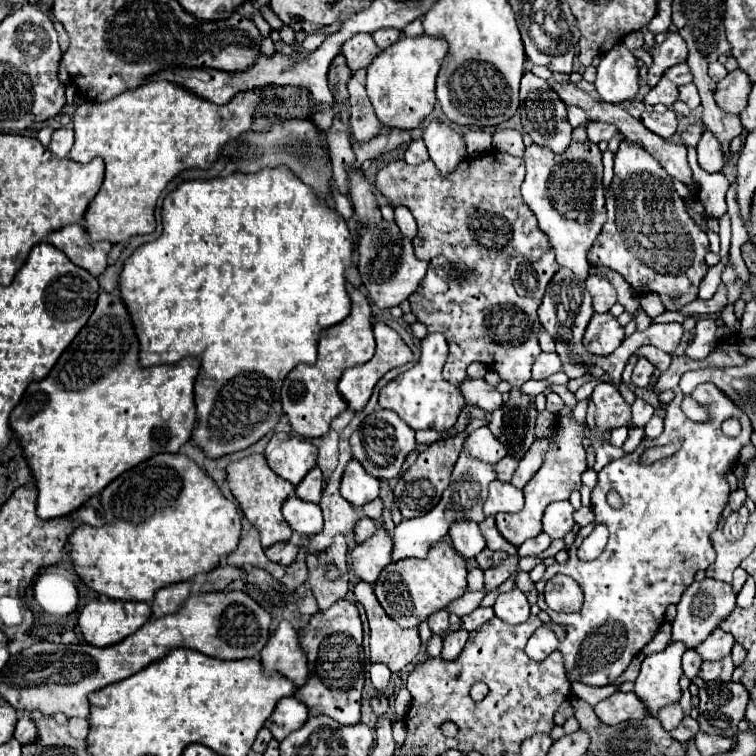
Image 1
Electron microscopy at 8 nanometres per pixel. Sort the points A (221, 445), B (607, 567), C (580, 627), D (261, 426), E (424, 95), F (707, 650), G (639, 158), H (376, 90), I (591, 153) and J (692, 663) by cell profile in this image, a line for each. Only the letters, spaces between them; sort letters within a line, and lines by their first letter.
A D
B C
E H
F
G
I
J

